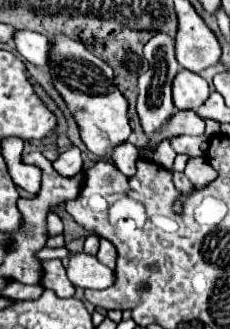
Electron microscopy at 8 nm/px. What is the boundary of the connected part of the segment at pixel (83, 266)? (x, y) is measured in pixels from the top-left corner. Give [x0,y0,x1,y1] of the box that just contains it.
[66,253,116,289]

